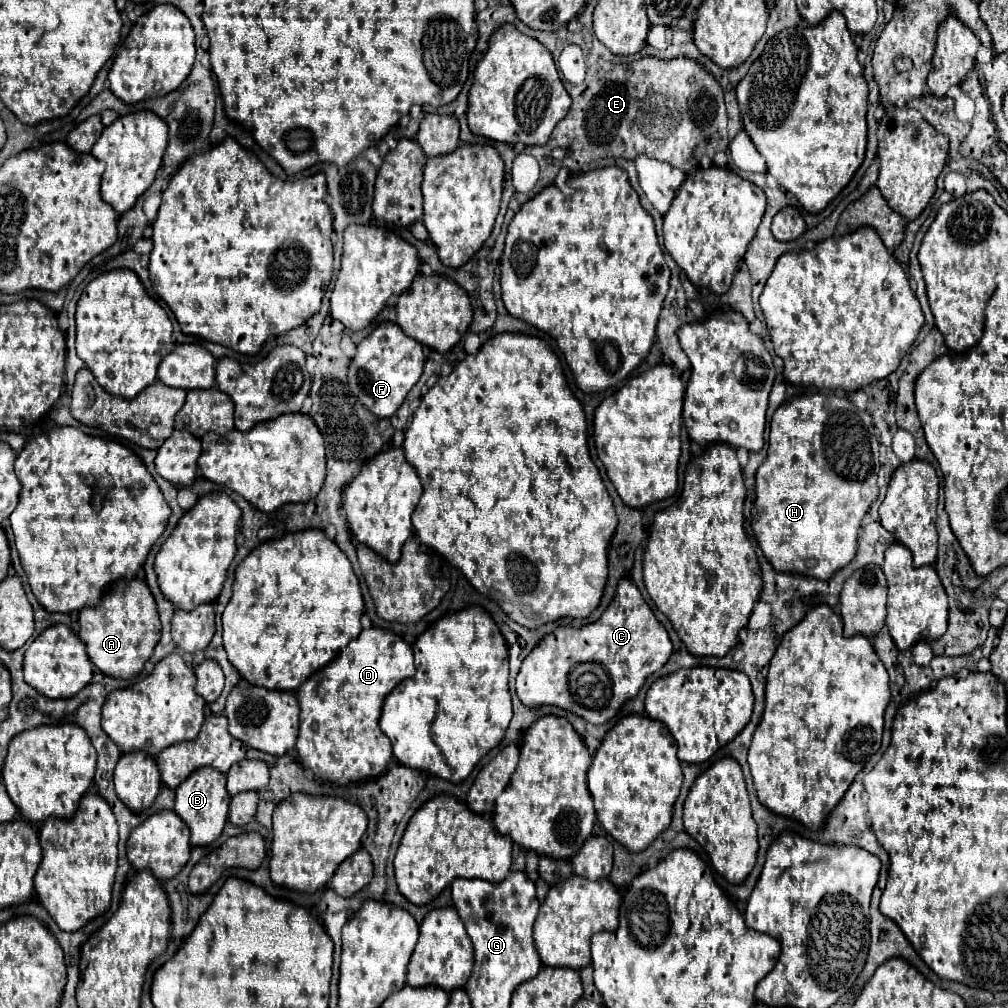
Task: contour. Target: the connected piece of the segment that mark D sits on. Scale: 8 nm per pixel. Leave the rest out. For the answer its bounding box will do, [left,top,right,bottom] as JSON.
[297,626,413,785]

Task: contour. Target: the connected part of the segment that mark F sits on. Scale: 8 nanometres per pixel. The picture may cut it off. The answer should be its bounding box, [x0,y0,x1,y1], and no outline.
[349,323,425,417]

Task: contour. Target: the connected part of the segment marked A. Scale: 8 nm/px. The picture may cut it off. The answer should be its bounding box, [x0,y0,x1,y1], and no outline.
[79,579,161,679]

